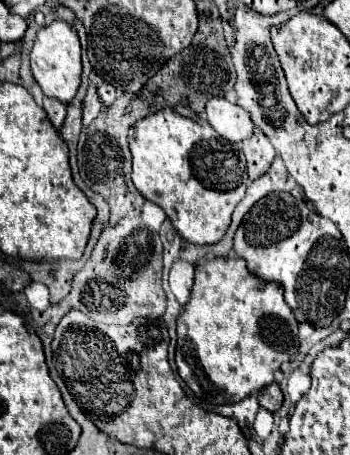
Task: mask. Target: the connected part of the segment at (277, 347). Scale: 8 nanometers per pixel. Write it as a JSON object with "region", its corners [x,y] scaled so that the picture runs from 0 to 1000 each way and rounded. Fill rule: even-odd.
{"region":[[[600,569],[560,587],[537,670],[509,697],[503,802],[526,842],[577,881],[640,890],[680,886],[783,837],[783,820],[851,776],[851,705],[817,670],[806,626],[754,618],[709,596],[697,569]]]}

